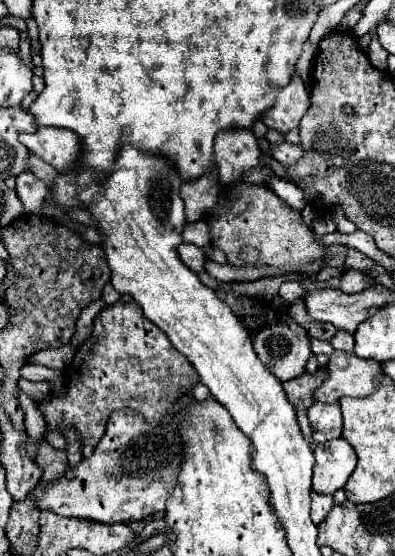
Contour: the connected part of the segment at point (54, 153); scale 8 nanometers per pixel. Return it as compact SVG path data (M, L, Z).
M40 127L32 135L20 133L20 143L60 173L70 173L80 161L82 137L70 129Z

